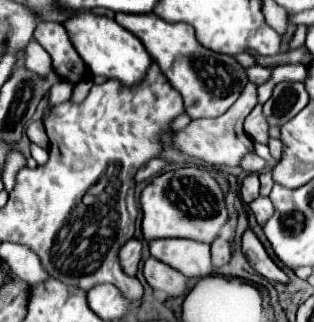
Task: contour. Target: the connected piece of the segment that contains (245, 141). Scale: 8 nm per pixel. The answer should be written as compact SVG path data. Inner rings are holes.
M247 83L245 89L241 91L241 97L219 117L213 119L195 119L191 121L185 129L177 131L173 135L173 145L177 151L201 159L207 165L229 165L229 167L237 167L239 159L247 153L255 153L253 151L253 141L251 137L243 131L243 121L245 117L251 113L251 109L257 105L257 87L253 83Z

